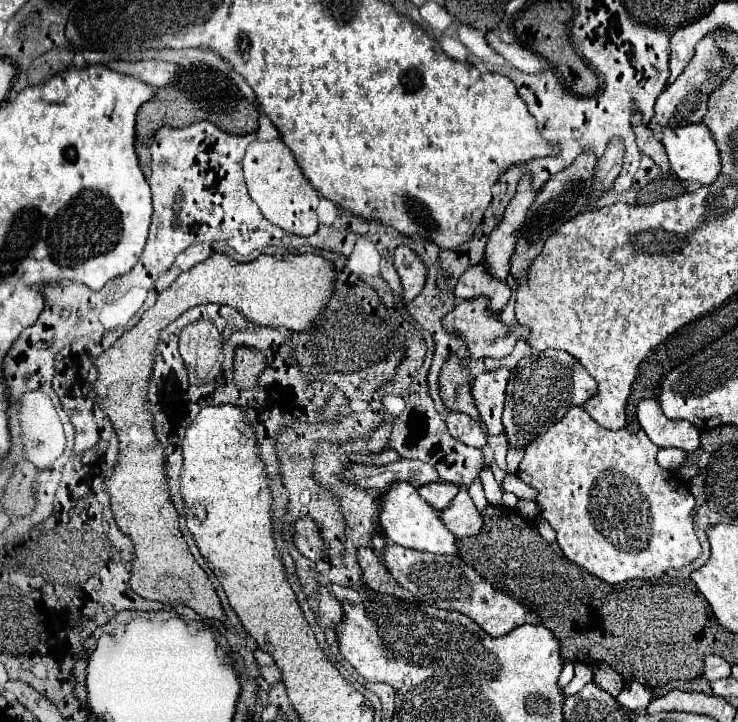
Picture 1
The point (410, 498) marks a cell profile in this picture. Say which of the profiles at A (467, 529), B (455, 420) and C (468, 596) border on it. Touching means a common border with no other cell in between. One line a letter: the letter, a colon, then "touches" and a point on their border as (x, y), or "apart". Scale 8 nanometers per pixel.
A: touches (446, 526)
B: apart
C: touches (425, 551)

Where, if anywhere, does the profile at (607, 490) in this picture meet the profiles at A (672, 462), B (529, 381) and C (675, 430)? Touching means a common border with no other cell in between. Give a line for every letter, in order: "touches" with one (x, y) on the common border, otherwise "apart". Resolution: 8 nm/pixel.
A: touches (661, 465)
B: touches (554, 422)
C: touches (649, 438)

